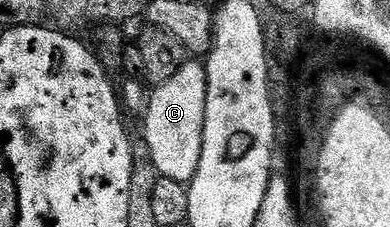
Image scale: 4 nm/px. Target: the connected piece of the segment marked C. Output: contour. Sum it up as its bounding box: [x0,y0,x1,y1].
[143,61,207,185]

